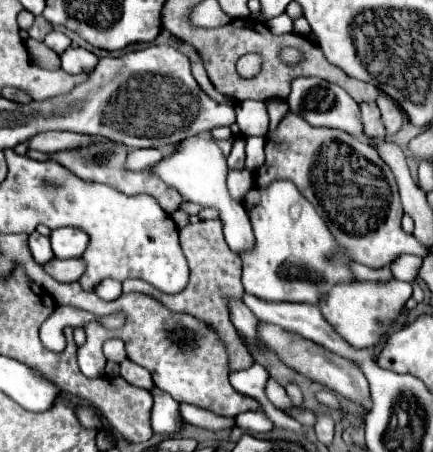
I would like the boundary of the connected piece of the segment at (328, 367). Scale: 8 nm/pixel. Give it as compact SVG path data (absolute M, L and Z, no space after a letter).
M258 325L258 333L264 339L264 343L268 345L268 349L272 349L288 367L292 367L294 371L298 371L300 375L318 381L322 385L326 385L328 389L340 393L342 397L348 397L352 401L356 401L358 405L362 405L364 409L370 409L370 397L368 395L368 381L364 377L364 373L358 369L358 365L354 365L354 361L338 357L336 353L330 353L328 349L322 349L322 345L314 345L314 341L308 341L304 337L300 337L298 333L290 333L280 329L278 325Z

